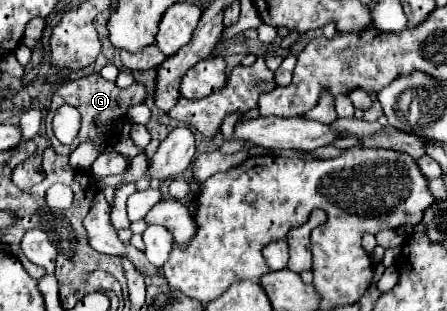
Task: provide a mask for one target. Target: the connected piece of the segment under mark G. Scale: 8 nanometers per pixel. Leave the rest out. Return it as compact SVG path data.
M92 73L92 75L80 77L80 79L68 81L68 83L64 83L64 85L54 93L52 105L50 105L48 115L46 115L46 135L48 135L52 147L54 147L54 151L56 151L58 155L70 155L70 153L72 153L72 147L70 147L70 145L62 145L62 143L54 137L54 133L52 133L52 117L54 117L54 111L56 111L60 105L68 103L68 105L76 107L76 109L80 111L80 115L82 115L82 119L80 119L82 127L80 127L80 133L78 133L78 137L76 137L76 143L80 143L80 141L92 137L98 145L102 145L104 141L110 139L108 129L112 127L112 121L120 119L130 105L142 103L144 97L146 97L146 89L144 89L140 83L132 83L130 87L120 89L120 87L116 87L112 81L106 81L100 73Z

